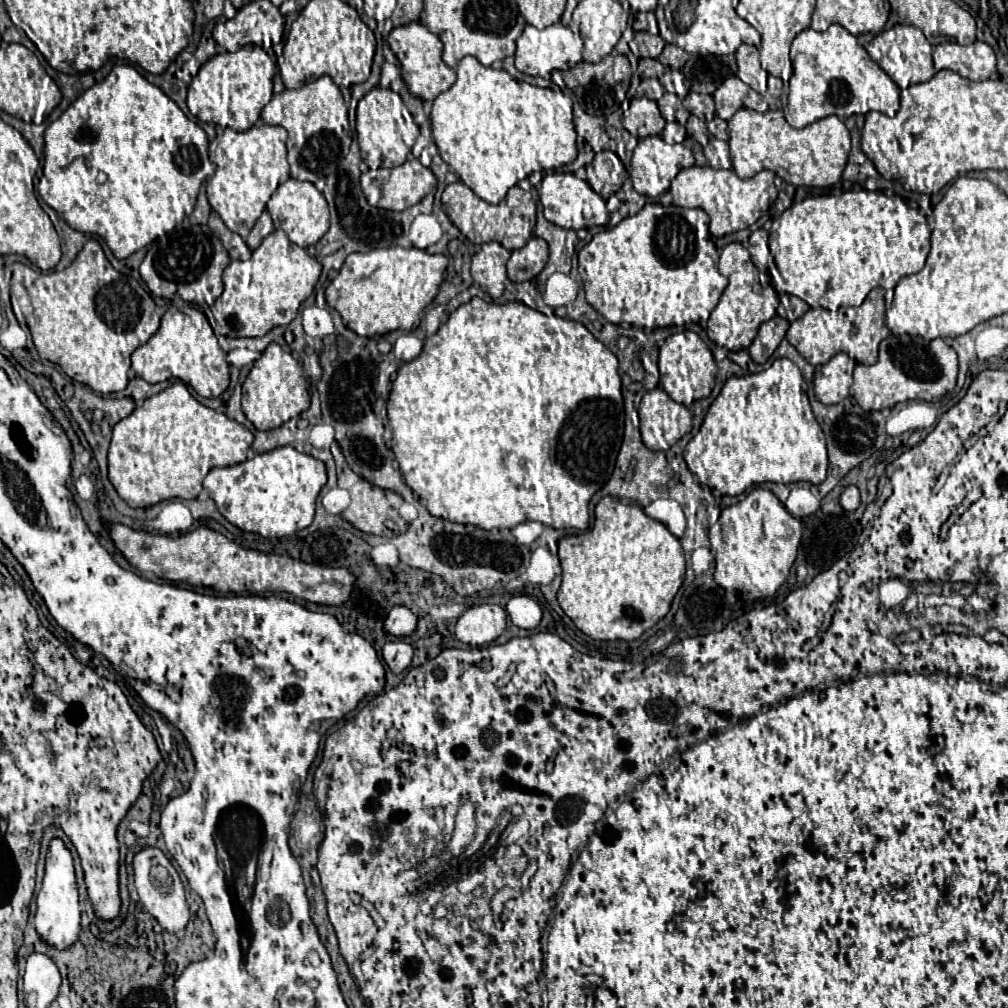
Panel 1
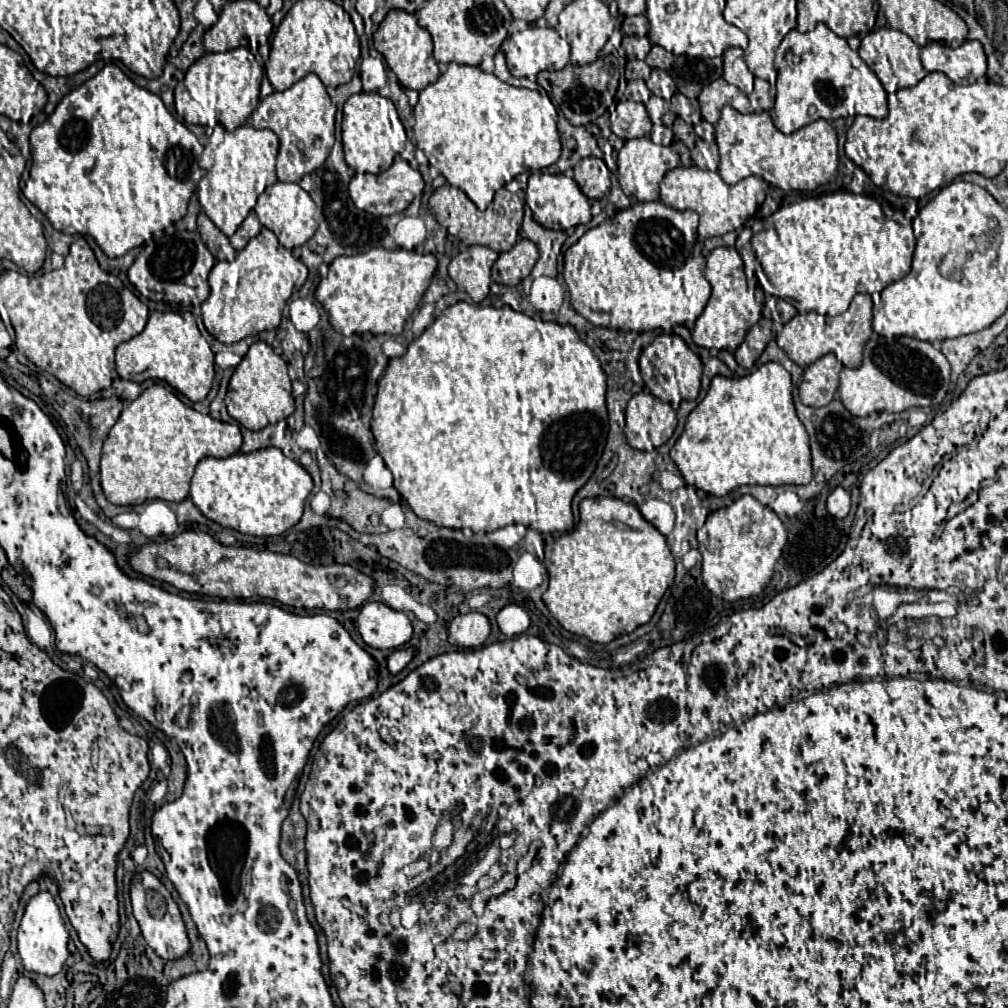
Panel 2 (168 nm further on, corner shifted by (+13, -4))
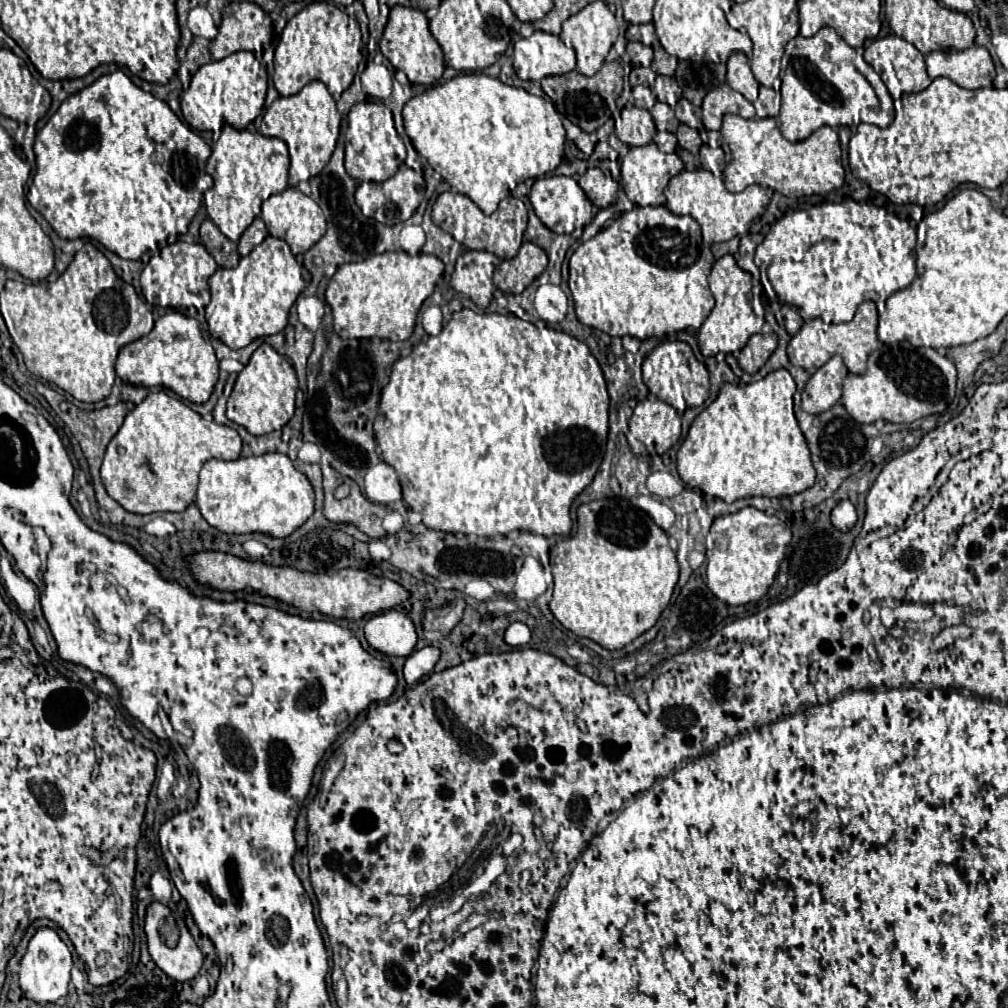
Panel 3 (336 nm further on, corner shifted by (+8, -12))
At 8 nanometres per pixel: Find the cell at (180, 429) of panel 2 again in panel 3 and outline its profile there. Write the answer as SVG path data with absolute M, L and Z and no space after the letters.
M155 391L147 395L133 411L127 413L121 429L115 433L111 443L107 445L103 465L101 465L101 481L107 493L129 513L159 513L159 511L183 511L187 505L195 501L199 471L209 459L239 459L241 455L241 437L235 429L227 425L219 425L215 421L203 419L191 407L187 407L181 399L167 395L165 391Z

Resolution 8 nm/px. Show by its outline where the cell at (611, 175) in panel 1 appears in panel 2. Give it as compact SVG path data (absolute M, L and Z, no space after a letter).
M586 157L574 167L574 181L580 185L582 193L594 201L602 199L610 191L610 171L606 163L598 157Z

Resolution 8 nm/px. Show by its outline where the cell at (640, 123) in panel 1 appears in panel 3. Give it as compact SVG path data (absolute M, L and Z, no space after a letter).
M629 105L621 111L621 123L615 125L615 133L623 143L635 147L635 145L651 143L657 129L655 129L653 117L647 109Z

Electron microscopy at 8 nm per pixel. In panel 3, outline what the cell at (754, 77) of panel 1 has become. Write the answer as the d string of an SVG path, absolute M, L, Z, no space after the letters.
M733 53L729 57L729 61L727 61L727 83L733 91L741 93L751 103L757 99L759 83L755 81L751 67L749 67L749 59L743 53Z

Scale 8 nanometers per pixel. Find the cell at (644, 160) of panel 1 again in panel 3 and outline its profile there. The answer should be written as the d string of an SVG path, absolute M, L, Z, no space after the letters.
M649 143L649 145L643 145L643 147L631 147L629 153L623 157L623 163L621 163L621 185L627 193L627 197L635 205L659 207L659 205L665 205L663 191L665 191L669 179L675 177L681 171L683 171L681 159L675 153L667 155L667 153L659 151L655 143Z

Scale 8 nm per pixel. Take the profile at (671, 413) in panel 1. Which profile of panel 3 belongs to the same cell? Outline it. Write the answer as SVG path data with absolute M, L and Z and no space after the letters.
M647 397L635 407L626 438L634 454L640 455L640 445L644 445L648 453L663 455L679 441L679 435L677 411L657 397Z

